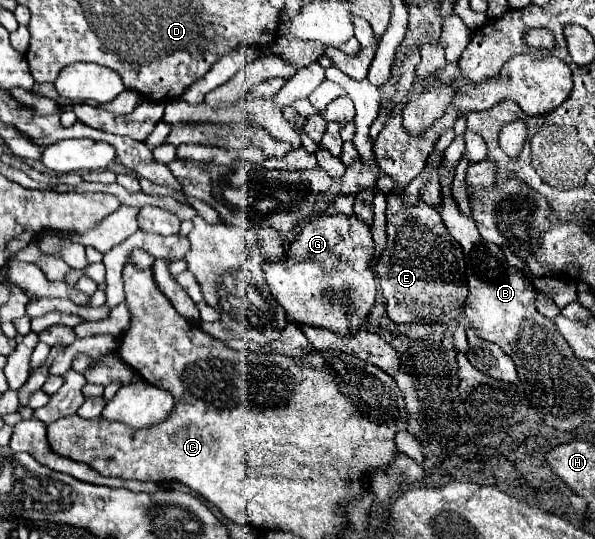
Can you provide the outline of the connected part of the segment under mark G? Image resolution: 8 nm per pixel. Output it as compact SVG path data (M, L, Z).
M318 214L296 226L296 236L286 250L286 258L264 266L264 280L268 282L272 296L284 306L290 322L314 324L320 328L330 328L332 332L338 332L338 336L350 336L356 328L360 328L362 320L374 306L376 276L372 270L372 258L374 240L370 226L362 218L356 214Z

